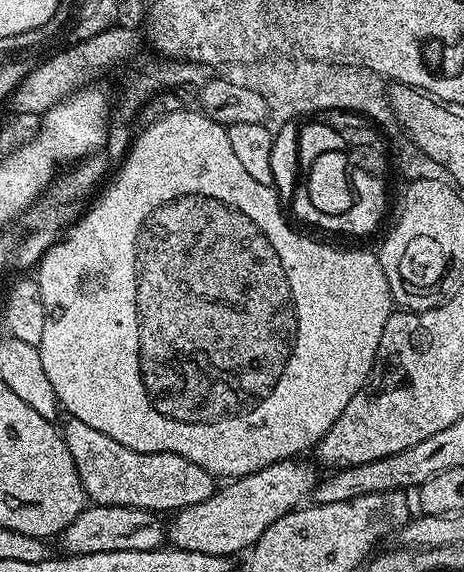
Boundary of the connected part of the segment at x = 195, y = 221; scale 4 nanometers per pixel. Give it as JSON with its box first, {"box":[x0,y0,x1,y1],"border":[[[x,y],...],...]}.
{"box":[37,109,393,480],"border":[[[183,109],[167,114],[156,123],[142,127],[138,131],[137,137],[131,142],[130,149],[117,171],[119,171],[119,175],[112,180],[111,187],[103,195],[99,194],[94,199],[95,207],[92,210],[90,207],[55,246],[49,247],[37,265],[37,281],[41,288],[41,300],[45,304],[45,332],[38,344],[39,355],[41,364],[45,364],[45,376],[49,376],[49,384],[53,384],[53,392],[57,396],[60,407],[70,417],[89,424],[89,428],[97,428],[97,432],[105,432],[105,436],[113,436],[113,440],[117,440],[117,444],[125,444],[125,448],[133,448],[137,452],[149,452],[150,454],[173,452],[177,456],[185,456],[185,460],[189,460],[193,464],[201,464],[201,468],[205,468],[213,475],[222,476],[224,474],[224,479],[227,480],[243,478],[246,474],[251,474],[274,462],[286,462],[294,459],[296,456],[302,455],[299,454],[302,450],[310,451],[322,440],[325,432],[329,432],[329,428],[337,420],[337,416],[341,416],[341,412],[345,412],[345,404],[349,404],[349,400],[353,400],[353,396],[365,384],[371,366],[375,362],[375,353],[379,347],[381,332],[385,332],[385,324],[393,312],[391,289],[385,280],[385,272],[381,268],[378,257],[372,251],[370,254],[367,250],[338,250],[335,246],[326,246],[323,242],[314,242],[313,239],[298,234],[287,223],[288,215],[283,215],[285,210],[280,205],[275,187],[266,186],[260,184],[258,180],[253,180],[253,176],[249,176],[249,171],[237,161],[237,155],[234,154],[233,147],[229,145],[227,126],[214,122],[213,119],[198,114],[197,111]]]}

